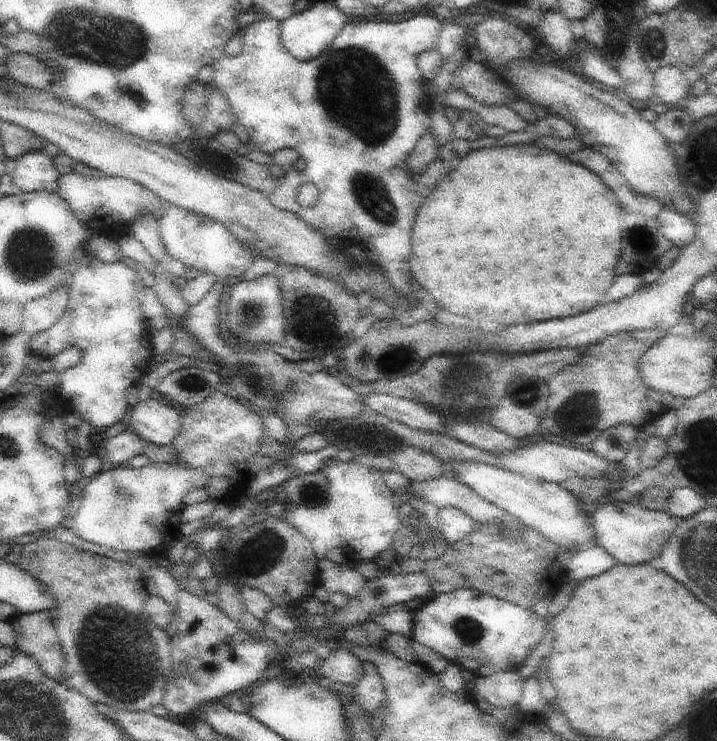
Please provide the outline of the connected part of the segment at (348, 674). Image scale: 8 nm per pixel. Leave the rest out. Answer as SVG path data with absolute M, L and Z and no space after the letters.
M338 648L330 651L328 658L315 669L316 676L327 678L333 683L356 686L363 675L361 660L350 649Z

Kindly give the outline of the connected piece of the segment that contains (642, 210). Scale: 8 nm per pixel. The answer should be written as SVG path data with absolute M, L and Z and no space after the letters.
M583 148L582 151L568 153L567 157L572 162L584 165L592 170L594 174L598 174L616 192L616 196L621 202L623 210L622 254L616 267L617 276L623 274L644 276L652 267L657 266L658 258L661 258L665 252L668 252L673 247L673 244L662 234L660 226L658 226L657 220L663 207L661 202L658 202L658 199L641 195L637 190L634 190L610 160L597 150Z

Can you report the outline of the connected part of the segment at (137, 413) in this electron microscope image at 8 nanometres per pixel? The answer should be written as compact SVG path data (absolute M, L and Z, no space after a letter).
M149 398L130 409L127 421L129 428L145 441L170 446L181 433L186 411L186 407L166 405Z

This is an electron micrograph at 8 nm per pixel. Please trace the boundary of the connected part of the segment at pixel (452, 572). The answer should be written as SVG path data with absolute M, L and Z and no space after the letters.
M477 523L470 536L450 543L439 558L426 561L423 571L434 593L447 593L459 588L476 589L532 609L540 598L553 598L560 590L565 580L566 567L573 554L571 550L561 549L550 540L540 536L534 529L526 529L525 540L520 544L520 541L510 539L498 525L486 526Z

